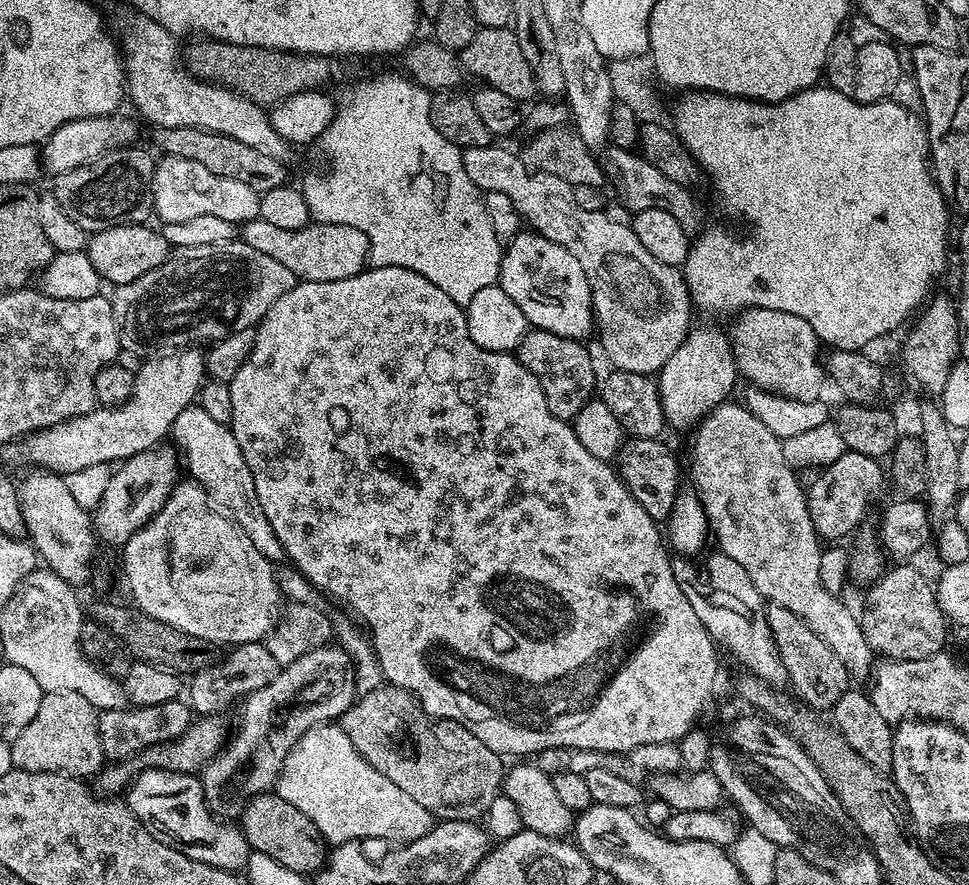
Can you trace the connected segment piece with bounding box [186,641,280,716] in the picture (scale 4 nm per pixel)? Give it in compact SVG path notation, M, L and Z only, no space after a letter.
M256 641L237 645L222 662L217 661L189 677L186 698L197 715L219 715L234 700L241 701L249 694L267 686L277 676L280 666L265 643Z

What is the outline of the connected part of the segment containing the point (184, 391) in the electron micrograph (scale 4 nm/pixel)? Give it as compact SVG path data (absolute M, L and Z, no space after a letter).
M199 347L182 348L175 352L165 352L145 359L141 368L135 369L136 381L134 390L127 402L119 406L97 406L92 411L82 414L78 418L72 418L61 424L55 424L49 428L41 428L40 431L31 433L19 442L3 445L2 452L8 456L24 455L32 463L36 470L45 472L67 474L84 470L90 466L99 464L111 465L112 460L123 462L134 454L142 454L146 450L157 447L160 440L169 435L174 426L174 420L182 410L186 410L194 404L199 397L200 385L205 383L204 352Z

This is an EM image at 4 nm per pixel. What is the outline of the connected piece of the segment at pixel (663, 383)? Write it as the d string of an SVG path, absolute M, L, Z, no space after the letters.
M693 327L688 335L684 337L682 346L670 354L670 358L658 373L658 383L660 385L660 402L664 411L664 419L669 425L676 428L688 428L700 423L708 413L714 411L720 404L729 399L732 387L738 381L736 363L732 353L732 341L727 331L719 332L716 328L696 328Z

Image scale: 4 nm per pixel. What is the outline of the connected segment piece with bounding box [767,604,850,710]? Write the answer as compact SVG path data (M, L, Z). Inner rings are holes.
M768 604L767 609L770 634L778 646L782 666L786 666L788 684L793 688L791 691L807 707L830 710L850 688L850 673L844 669L844 663L836 657L834 650L830 650L830 646L826 646L826 642L822 642L822 638L818 638L818 634L814 634L814 630L810 630L810 626L806 626L806 622L802 622L802 618L798 618L798 614L790 614L786 606L777 604Z

